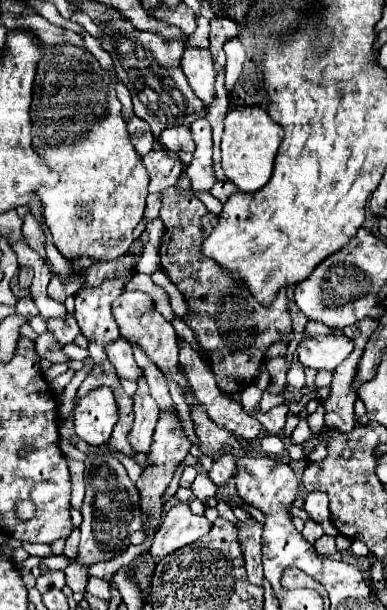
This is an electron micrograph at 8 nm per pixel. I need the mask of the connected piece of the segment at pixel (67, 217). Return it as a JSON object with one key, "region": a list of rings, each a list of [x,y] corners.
{"region":[[[74,46],[44,48],[44,54],[46,56],[38,64],[34,78],[34,98],[30,108],[32,146],[46,166],[60,176],[56,186],[38,188],[38,198],[44,206],[44,220],[50,226],[56,248],[68,262],[84,256],[94,262],[114,260],[132,246],[132,232],[144,216],[148,194],[146,168],[130,142],[114,82],[94,60],[94,56],[90,56],[84,48]]]}

